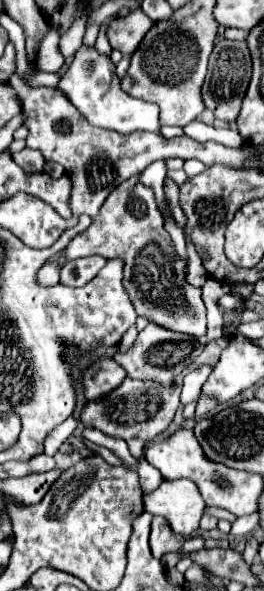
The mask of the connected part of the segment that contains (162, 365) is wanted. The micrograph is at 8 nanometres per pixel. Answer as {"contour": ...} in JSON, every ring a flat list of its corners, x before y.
{"contour":[[212,305,212,319,208,321,210,329,204,337,194,339,192,335,184,335,184,333,176,333,170,331,166,327,160,327,156,323,150,323,144,331,138,333,138,339,134,341,134,345,128,351,116,351,114,353,114,361,126,369,128,377,132,379,150,379,150,381,158,381,160,385,172,385,172,381,186,371,188,367,192,367,194,359,202,353,204,345,212,339,222,337,222,311,218,309,218,305]]}

